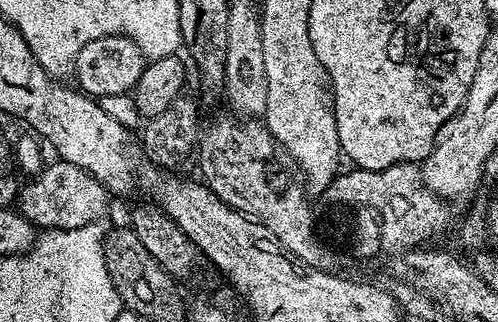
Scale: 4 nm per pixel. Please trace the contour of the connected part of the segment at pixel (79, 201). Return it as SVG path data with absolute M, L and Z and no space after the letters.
M61 159L54 163L48 163L38 175L22 185L17 197L17 211L39 230L80 228L96 223L107 208L107 189L100 180L81 170L81 166L73 166Z

